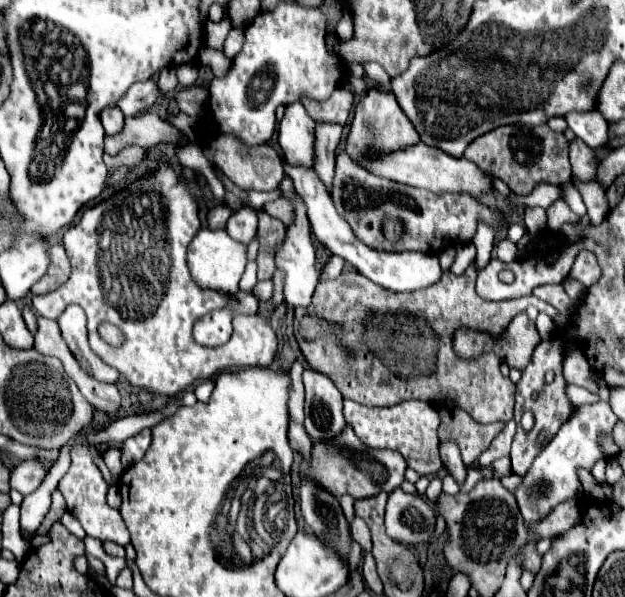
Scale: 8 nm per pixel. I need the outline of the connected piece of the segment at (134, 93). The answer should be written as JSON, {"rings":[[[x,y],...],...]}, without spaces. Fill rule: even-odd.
{"rings":[[[149,78],[149,80],[143,80],[143,82],[137,82],[133,84],[125,98],[121,98],[121,102],[117,102],[117,106],[121,108],[121,112],[125,116],[137,116],[139,112],[151,108],[157,98],[161,96],[159,92],[159,86],[157,86],[157,80],[155,78]]]}

